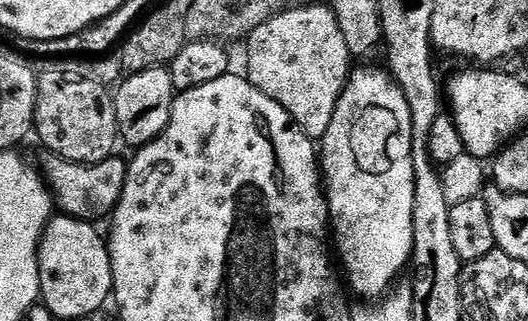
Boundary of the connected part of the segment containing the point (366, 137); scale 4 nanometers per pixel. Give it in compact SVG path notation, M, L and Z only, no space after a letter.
M356 68L347 78L347 86L343 88L333 111L329 131L321 138L321 177L325 182L329 225L333 230L333 245L337 250L338 264L345 274L350 292L360 293L363 299L386 298L392 292L399 272L406 265L408 268L413 261L415 160L411 152L414 138L409 103L395 78L386 68Z

